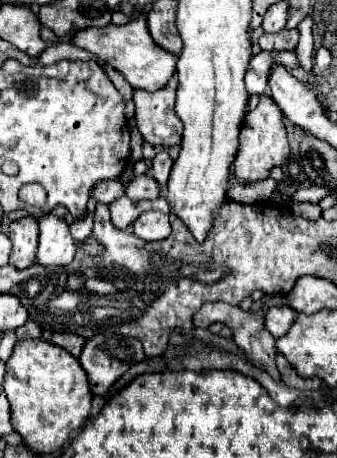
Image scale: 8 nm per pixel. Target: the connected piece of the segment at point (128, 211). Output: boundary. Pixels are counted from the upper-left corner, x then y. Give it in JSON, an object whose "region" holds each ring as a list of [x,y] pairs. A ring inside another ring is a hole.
{"region":[[[120,196],[120,198],[116,198],[116,200],[110,204],[110,216],[112,216],[114,226],[120,228],[120,230],[124,230],[124,228],[128,228],[130,222],[134,222],[142,212],[146,212],[146,210],[162,210],[164,214],[168,214],[168,212],[170,212],[168,208],[170,208],[170,206],[168,206],[168,202],[166,202],[164,196],[156,198],[154,202],[138,202],[138,204],[130,202],[128,196]]]}

